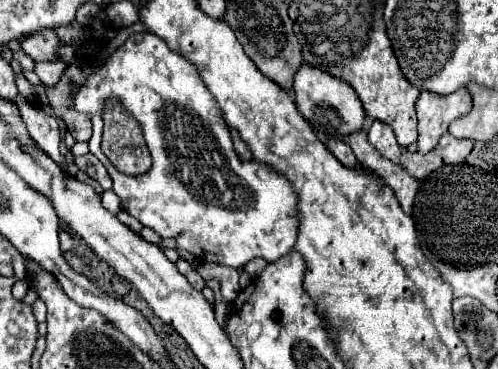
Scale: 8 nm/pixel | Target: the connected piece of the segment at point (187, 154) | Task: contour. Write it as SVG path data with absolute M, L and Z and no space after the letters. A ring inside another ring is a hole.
M138 33L138 35L128 37L128 41L126 41L120 49L116 49L116 51L108 57L108 61L106 61L100 69L96 69L96 73L92 73L92 77L88 77L88 81L84 83L84 87L80 87L80 91L76 93L74 105L76 105L76 109L78 109L80 113L88 113L88 115L92 117L94 131L92 131L92 137L90 137L90 141L88 141L90 153L94 153L94 155L104 163L104 167L106 167L110 179L114 181L112 191L120 197L122 209L124 209L128 215L132 215L134 219L138 219L144 227L150 227L152 231L156 231L162 239L176 239L176 241L178 241L178 247L184 249L184 251L188 251L188 253L192 253L198 261L220 263L220 265L234 267L234 269L244 267L248 261L252 261L252 259L256 259L256 257L262 257L262 259L266 259L266 261L276 261L276 259L280 259L282 255L286 255L286 253L290 253L290 251L294 249L300 217L298 217L298 195L296 195L296 191L292 189L292 183L290 183L288 179L284 179L282 173L278 173L276 169L272 169L272 165L266 165L266 163L260 165L260 161L254 161L254 159L252 159L252 161L244 161L244 159L234 151L230 129L228 129L228 125L226 125L226 121L224 121L224 117L222 117L222 111L218 109L216 99L212 97L212 93L208 91L208 87L204 85L200 73L198 73L196 67L194 67L190 61L186 61L182 55L178 55L178 53L172 51L172 49L168 49L166 41L162 41L160 37L156 37L156 35L152 35L152 33ZM106 97L116 97L116 99L120 99L122 105L140 121L142 131L144 131L146 145L148 145L148 149L150 149L150 153L152 153L152 161L154 161L154 163L152 163L152 169L150 169L148 173L144 173L144 175L134 175L134 177L132 177L132 175L124 175L124 173L120 173L120 171L108 161L108 157L100 151L100 139L102 139L102 117L100 117L100 111L102 111L102 107L104 107L104 99L106 99Z

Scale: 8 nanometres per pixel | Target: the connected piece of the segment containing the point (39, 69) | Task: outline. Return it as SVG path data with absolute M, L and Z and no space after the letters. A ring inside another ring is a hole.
M58 61L58 63L34 63L34 71L44 85L54 87L66 71L66 63L62 63L62 61Z

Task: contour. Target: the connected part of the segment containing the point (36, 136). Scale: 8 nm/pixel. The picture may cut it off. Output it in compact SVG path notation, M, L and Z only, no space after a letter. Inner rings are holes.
M22 95L16 97L14 101L20 109L20 115L28 127L30 137L34 139L34 143L48 155L63 169L68 172L67 165L60 153L60 129L56 119L46 115L42 109L30 105L30 101Z

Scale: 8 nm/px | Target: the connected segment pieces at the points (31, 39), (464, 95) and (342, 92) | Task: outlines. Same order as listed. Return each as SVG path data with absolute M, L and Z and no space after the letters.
M40 29L26 39L18 39L20 47L24 49L26 55L30 55L34 61L58 61L56 59L56 49L60 45L60 39L54 29Z
M466 87L450 95L436 95L422 91L416 101L418 115L418 153L428 153L438 139L448 131L448 125L472 109L472 97Z
M302 63L294 75L294 103L300 115L312 125L320 141L326 141L328 137L336 139L348 137L348 133L354 133L356 129L362 127L362 121L366 117L362 103L356 97L356 91L348 83L336 77L328 77L328 73L306 63Z

